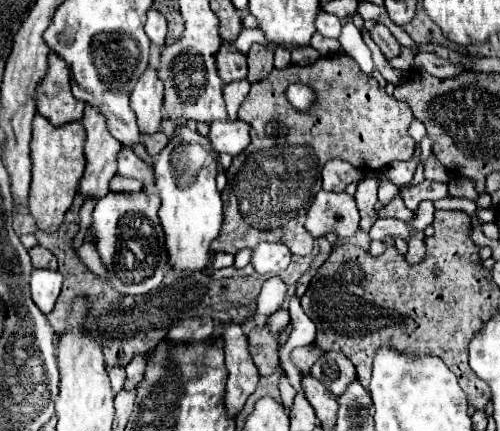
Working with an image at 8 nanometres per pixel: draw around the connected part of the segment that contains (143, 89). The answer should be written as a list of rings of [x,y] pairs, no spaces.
[[[148,66],[130,94],[130,106],[136,112],[140,132],[144,134],[154,134],[160,130],[162,90],[164,82],[160,82],[156,68]]]

